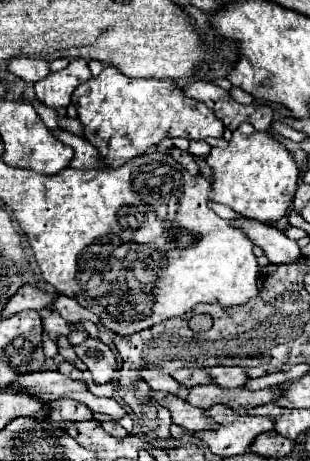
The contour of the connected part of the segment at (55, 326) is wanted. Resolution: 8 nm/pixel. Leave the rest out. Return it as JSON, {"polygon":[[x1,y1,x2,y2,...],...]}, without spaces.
{"polygon":[[42,310,40,316,42,316,44,332,48,332,48,336,52,340,56,340,60,336,70,336,70,326,68,326,68,322,62,316,58,316,58,314,46,314,46,310]]}

